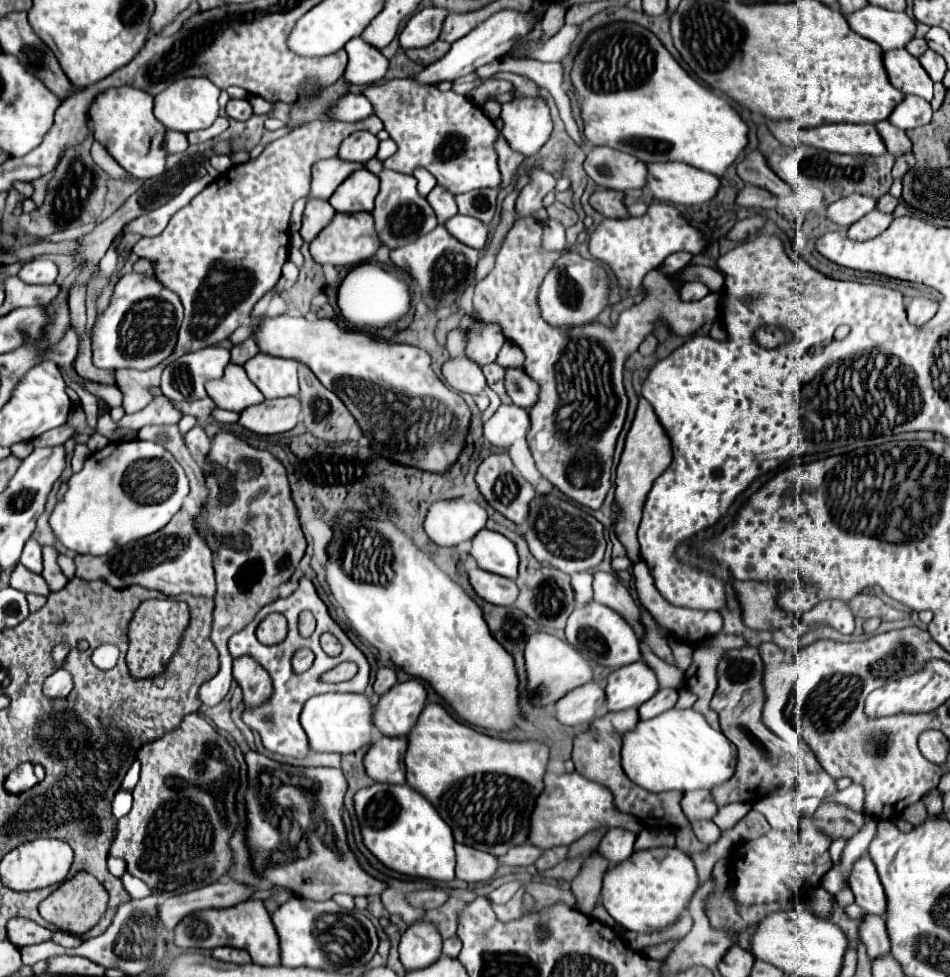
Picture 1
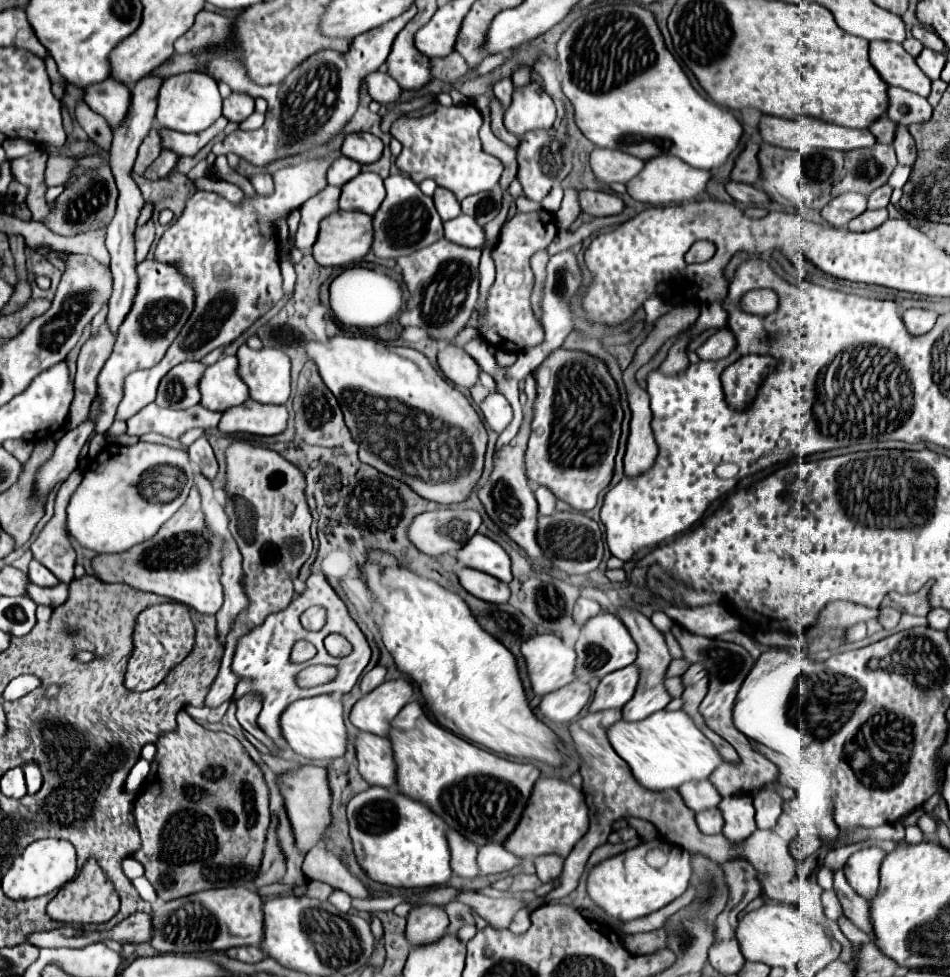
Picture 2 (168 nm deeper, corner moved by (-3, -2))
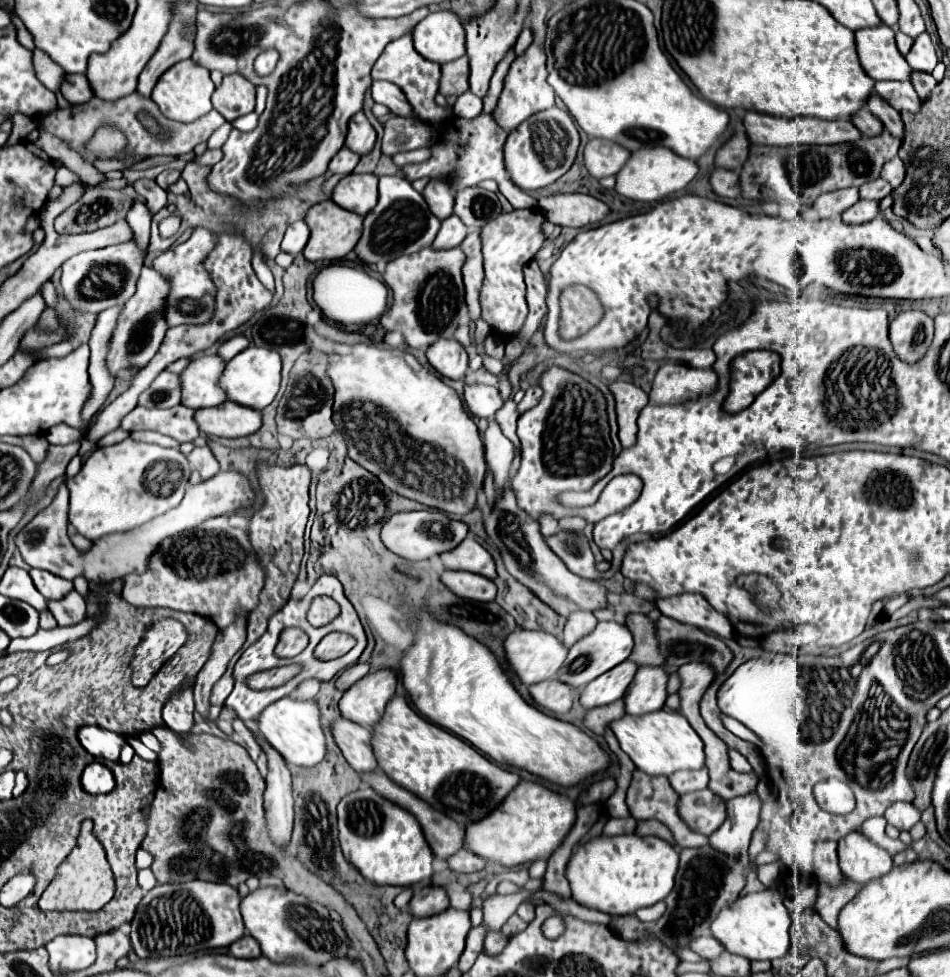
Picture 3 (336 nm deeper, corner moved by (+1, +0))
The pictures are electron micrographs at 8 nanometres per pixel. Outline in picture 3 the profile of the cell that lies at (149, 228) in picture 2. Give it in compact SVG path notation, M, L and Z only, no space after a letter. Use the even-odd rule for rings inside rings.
M136 180L134 188L146 200L150 214L156 214L166 204L166 190L162 190L154 180Z

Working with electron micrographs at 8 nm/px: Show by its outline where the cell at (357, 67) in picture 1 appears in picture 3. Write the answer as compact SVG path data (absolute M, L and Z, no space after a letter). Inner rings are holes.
M372 82L370 90L372 90L374 102L388 106L390 112L394 112L398 116L414 116L404 92L396 84L392 84L392 82Z

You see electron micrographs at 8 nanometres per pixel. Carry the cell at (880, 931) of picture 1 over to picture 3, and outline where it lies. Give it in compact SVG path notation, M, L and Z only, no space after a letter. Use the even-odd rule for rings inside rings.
M818 842L814 850L814 872L816 878L822 884L828 884L832 888L840 886L844 876L838 868L838 856L836 856L836 842Z

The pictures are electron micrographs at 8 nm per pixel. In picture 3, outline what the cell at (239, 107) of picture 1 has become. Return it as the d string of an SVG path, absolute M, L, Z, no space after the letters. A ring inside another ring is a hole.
M236 74L224 76L212 96L212 104L228 122L232 122L254 110L254 86Z

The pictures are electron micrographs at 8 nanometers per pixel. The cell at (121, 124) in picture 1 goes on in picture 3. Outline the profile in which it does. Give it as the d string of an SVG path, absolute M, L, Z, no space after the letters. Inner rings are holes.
M68 74L66 80L62 82L62 94L64 98L70 102L70 104L86 104L94 98L94 92L90 88L90 82L88 78L82 74L82 76L74 76L74 74Z

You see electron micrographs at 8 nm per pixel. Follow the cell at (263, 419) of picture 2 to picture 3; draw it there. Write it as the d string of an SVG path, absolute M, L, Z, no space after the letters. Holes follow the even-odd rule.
M236 402L202 408L196 412L196 420L200 432L220 438L250 436L262 428L262 412Z

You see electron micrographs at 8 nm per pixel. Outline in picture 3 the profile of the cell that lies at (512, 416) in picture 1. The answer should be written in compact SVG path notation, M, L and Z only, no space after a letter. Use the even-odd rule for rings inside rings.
M464 386L464 400L468 410L478 418L492 418L496 410L502 406L502 398L498 394L498 388L494 386Z

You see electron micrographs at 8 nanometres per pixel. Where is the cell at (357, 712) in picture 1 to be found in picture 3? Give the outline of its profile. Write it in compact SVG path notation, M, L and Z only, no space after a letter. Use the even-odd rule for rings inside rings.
M282 698L262 716L258 718L258 732L284 756L288 764L296 766L316 766L322 762L322 756L326 756L326 738L320 724L320 706L314 700L294 700L294 698Z

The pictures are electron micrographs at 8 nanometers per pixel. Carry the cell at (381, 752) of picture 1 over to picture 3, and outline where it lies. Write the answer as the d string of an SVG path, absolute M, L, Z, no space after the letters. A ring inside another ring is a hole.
M340 718L334 722L332 734L334 740L338 740L338 748L342 750L344 758L356 772L368 774L378 770L378 762L370 744L372 732L368 728Z

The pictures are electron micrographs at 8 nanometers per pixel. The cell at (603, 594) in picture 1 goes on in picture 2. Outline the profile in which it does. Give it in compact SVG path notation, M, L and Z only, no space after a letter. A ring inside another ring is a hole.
M620 610L618 618L624 622L624 626L628 626L628 632L632 634L634 642L638 644L638 658L636 658L636 666L640 668L640 680L638 680L638 690L634 692L634 698L622 708L622 720L626 722L638 722L648 718L650 714L666 708L666 704L672 700L670 694L664 688L664 678L666 678L666 668L672 660L668 646L664 642L664 636L660 630L654 628L654 624L650 622L650 618L646 618L644 614L636 612L636 610Z

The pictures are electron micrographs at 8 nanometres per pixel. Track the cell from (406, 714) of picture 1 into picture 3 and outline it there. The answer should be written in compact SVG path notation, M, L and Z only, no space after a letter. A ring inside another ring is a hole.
M378 670L366 676L362 684L354 684L354 688L346 690L340 700L340 714L342 718L362 724L374 726L382 718L386 704L396 694L398 678L394 670Z

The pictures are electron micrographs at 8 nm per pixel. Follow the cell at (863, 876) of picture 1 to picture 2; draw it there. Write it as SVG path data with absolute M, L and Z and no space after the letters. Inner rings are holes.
M870 846L854 852L844 864L844 874L848 884L866 900L872 900L876 896L878 872L884 856L886 856L884 850Z

